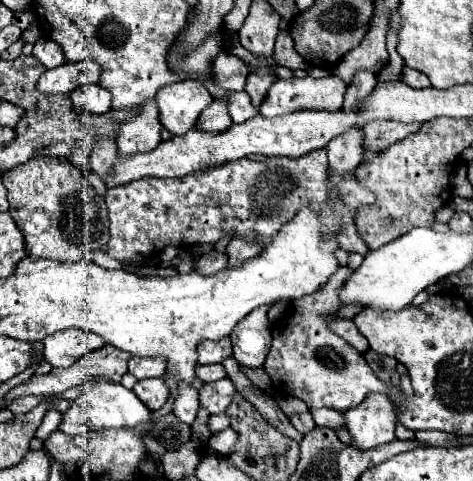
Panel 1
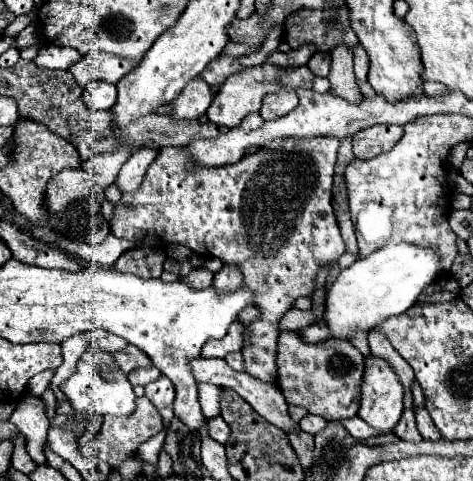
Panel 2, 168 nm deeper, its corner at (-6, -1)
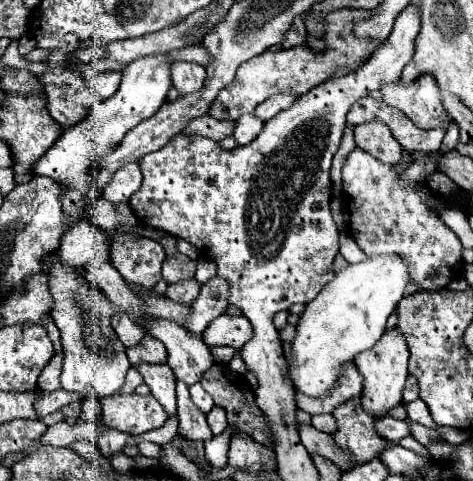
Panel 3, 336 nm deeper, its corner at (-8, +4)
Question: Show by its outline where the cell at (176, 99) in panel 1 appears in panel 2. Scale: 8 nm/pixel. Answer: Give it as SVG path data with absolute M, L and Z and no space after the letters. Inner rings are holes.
M192 79L184 89L182 93L170 103L172 105L172 119L180 121L180 119L186 119L186 121L192 121L192 119L198 119L200 115L206 113L206 109L210 107L214 95L208 87L208 83L204 79Z

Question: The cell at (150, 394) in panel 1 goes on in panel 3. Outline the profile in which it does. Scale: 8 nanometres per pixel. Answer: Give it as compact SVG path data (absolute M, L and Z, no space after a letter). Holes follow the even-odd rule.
M134 364L144 378L144 384L150 388L152 396L164 406L168 416L176 414L176 388L172 370L166 364Z

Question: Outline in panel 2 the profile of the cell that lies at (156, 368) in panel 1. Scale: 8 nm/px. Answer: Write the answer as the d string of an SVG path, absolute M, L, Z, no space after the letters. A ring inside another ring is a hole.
M142 367L142 369L134 369L130 371L128 379L132 385L146 385L146 383L152 383L154 379L158 379L162 373L156 369L156 367Z

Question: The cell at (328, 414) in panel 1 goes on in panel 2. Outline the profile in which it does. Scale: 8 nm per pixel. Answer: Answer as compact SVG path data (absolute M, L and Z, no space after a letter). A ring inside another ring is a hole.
M358 415L350 417L350 419L342 419L340 421L342 427L346 427L346 431L354 437L354 439L366 439L366 437L372 437L372 435L378 435L374 429L370 429Z

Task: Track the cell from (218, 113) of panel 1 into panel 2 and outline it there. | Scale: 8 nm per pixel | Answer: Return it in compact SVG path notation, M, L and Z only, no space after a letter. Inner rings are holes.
M268 63L266 65L248 67L242 73L236 73L236 75L232 75L232 77L226 79L226 83L222 85L222 89L216 93L210 109L206 111L208 121L214 123L214 125L220 125L220 127L238 127L240 121L248 113L260 109L262 97L266 93L274 93L278 89L298 89L298 87L310 89L312 79L314 79L314 73L306 65L304 67L296 67L296 69L288 69L288 71L282 71L282 69L278 69L274 65L268 65Z

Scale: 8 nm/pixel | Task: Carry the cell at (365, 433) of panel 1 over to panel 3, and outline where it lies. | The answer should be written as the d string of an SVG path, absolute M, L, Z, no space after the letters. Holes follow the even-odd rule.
M390 328L376 342L376 346L372 346L370 350L354 358L358 372L364 376L364 392L362 392L364 410L368 410L374 416L382 416L402 402L402 388L408 378L408 356L410 352L408 352L404 336L400 334L398 328Z

